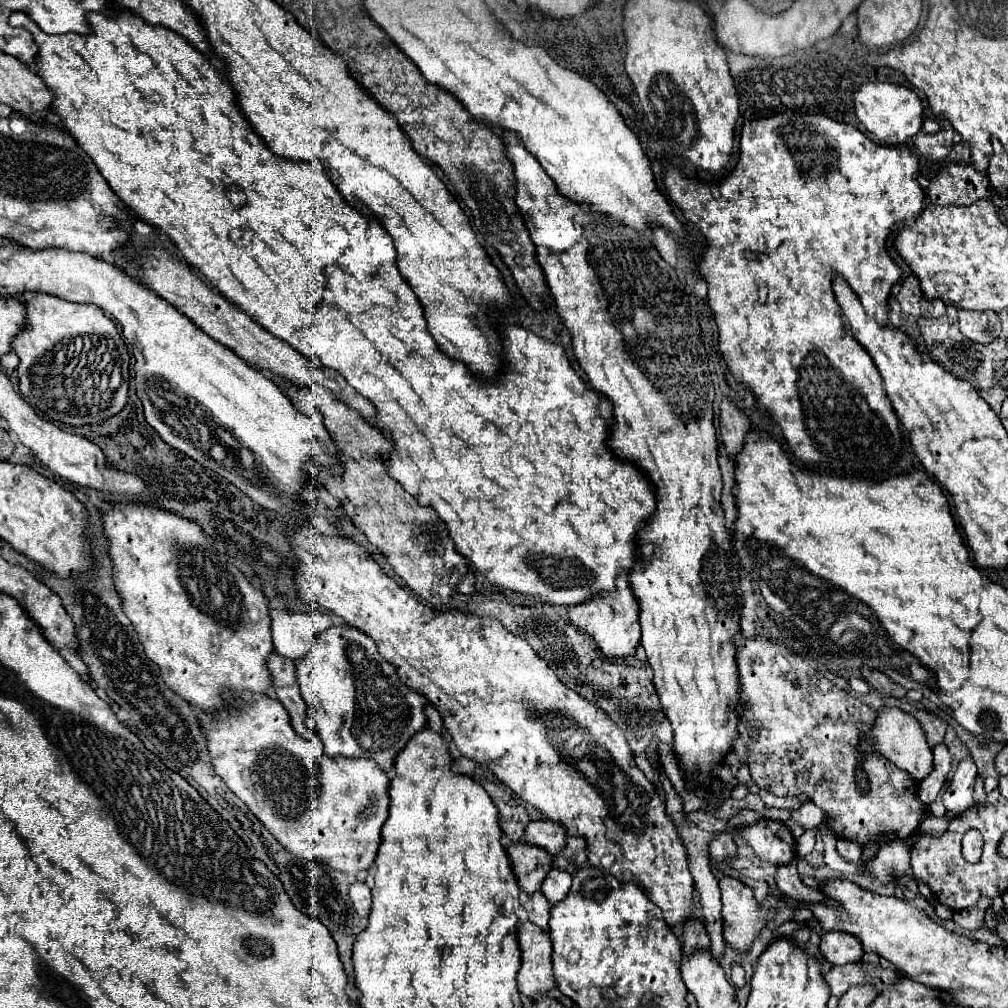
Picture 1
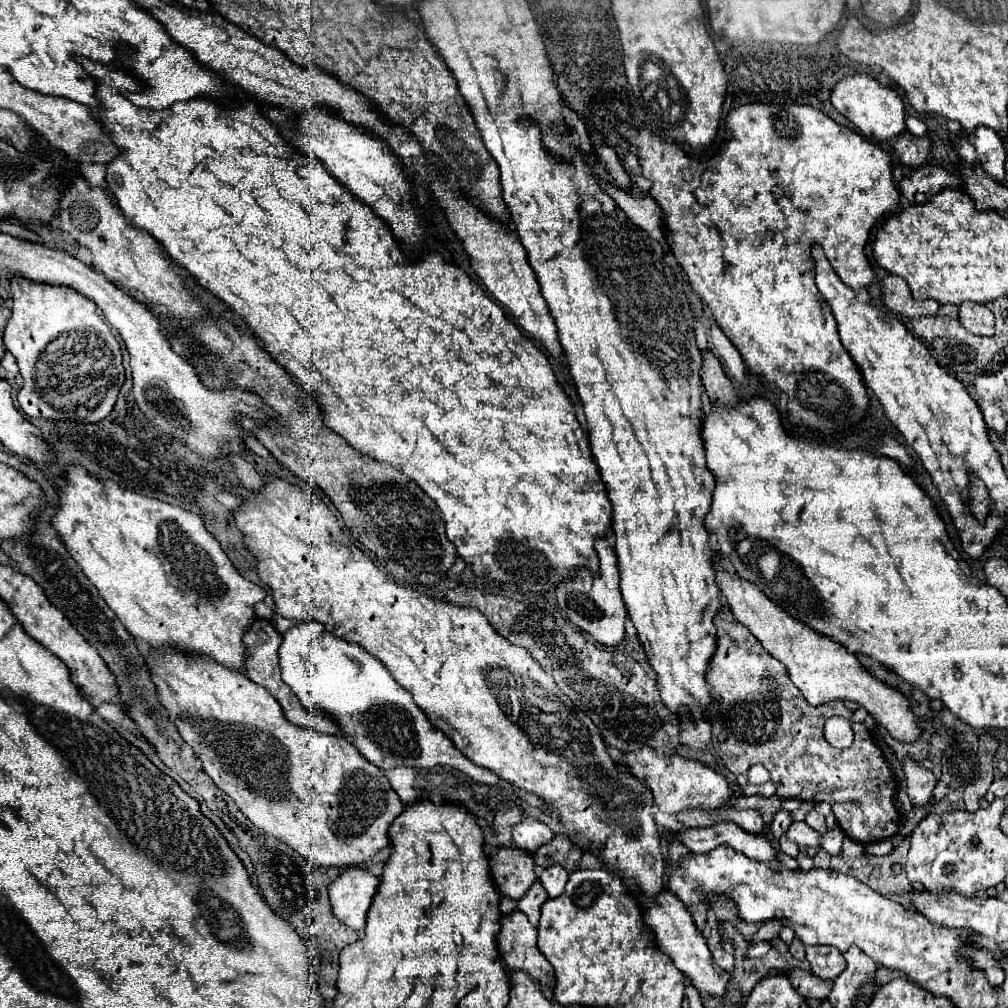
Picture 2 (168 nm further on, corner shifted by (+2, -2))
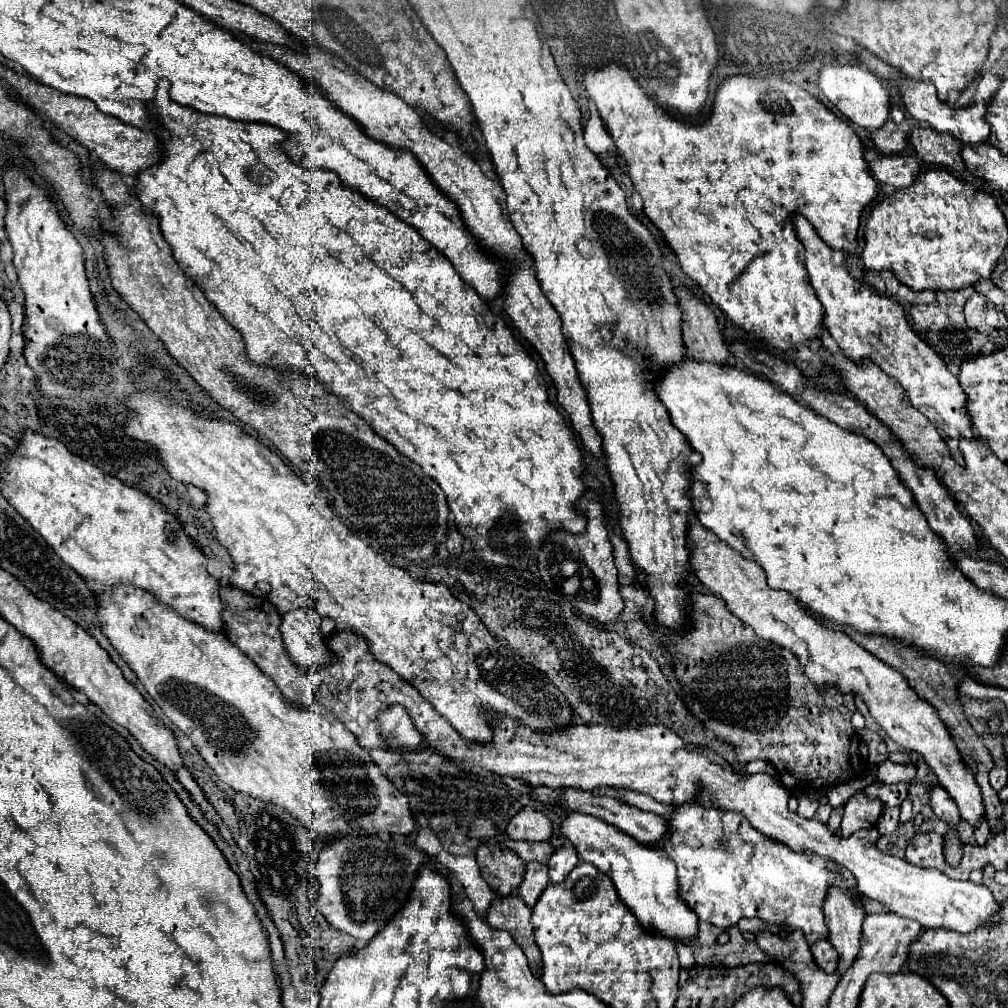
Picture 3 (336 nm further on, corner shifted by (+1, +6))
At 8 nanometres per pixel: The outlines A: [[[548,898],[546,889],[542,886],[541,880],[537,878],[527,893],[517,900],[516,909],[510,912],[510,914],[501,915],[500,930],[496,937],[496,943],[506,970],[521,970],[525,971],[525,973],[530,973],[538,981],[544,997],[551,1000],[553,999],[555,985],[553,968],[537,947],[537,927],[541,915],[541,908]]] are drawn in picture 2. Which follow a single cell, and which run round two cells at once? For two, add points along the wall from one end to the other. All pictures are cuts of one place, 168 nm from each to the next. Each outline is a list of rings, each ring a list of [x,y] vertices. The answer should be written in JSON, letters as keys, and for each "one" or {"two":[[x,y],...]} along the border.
{"A":{"two":[[517,906],[526,917],[536,927]]}}

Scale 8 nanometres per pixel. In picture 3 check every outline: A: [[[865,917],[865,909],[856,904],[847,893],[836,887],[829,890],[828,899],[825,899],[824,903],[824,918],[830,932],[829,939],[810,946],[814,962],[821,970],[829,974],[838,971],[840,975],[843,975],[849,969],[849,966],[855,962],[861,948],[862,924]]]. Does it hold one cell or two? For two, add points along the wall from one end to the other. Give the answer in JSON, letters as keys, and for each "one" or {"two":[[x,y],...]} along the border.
{"A":{"two":[[828,940],[837,952],[836,970]]}}

